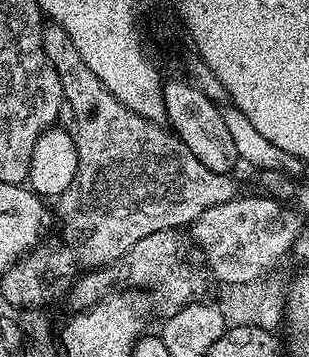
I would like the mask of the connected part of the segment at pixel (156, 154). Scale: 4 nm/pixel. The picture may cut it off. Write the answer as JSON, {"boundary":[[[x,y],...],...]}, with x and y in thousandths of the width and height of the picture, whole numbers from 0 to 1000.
{"boundary":[[[139,73],[136,123],[155,171],[194,216],[201,272],[233,294],[246,325],[233,375],[256,459],[246,462],[233,513],[188,549],[181,571],[188,602],[201,611],[201,636],[214,644],[210,667],[230,683],[252,681],[246,725],[262,745],[269,737],[269,751],[330,748],[366,734],[453,667],[505,653],[508,644],[599,639],[647,597],[660,597],[660,585],[761,555],[764,535],[741,487],[686,485],[686,473],[670,473],[663,462],[647,462],[647,451],[634,451],[621,417],[608,417],[608,406],[595,406],[595,395],[583,395],[560,367],[388,294],[388,283],[375,283],[375,272],[362,272],[362,261],[337,249],[337,227],[324,227],[324,216],[311,216],[311,204],[298,204],[298,193],[272,182],[259,137],[246,137],[233,104],[220,104],[204,76]]]}

